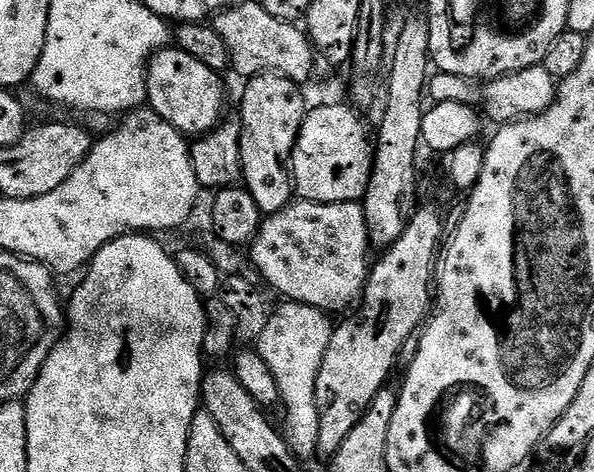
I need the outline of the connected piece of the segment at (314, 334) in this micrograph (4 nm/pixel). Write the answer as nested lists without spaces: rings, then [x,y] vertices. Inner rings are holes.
[[[295,302],[281,303],[281,308],[271,313],[266,322],[266,330],[262,330],[258,344],[261,349],[268,348],[266,359],[274,378],[278,382],[281,401],[288,403],[288,412],[296,416],[296,436],[308,448],[315,450],[318,446],[318,406],[316,405],[316,383],[318,370],[322,366],[322,358],[326,354],[326,346],[330,346],[330,338],[334,327],[333,321],[321,308],[311,308],[309,304]]]

